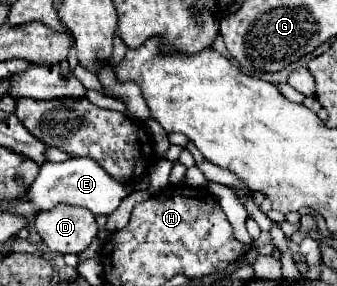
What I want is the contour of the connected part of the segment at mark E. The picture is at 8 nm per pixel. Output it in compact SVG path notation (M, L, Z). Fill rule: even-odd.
M69 157L63 163L43 163L33 185L25 191L21 199L35 205L41 211L53 209L55 203L65 203L85 207L93 215L111 215L119 207L119 203L129 195L131 189L133 189L131 185L115 181L89 157Z

